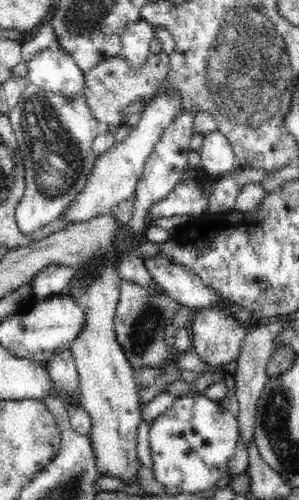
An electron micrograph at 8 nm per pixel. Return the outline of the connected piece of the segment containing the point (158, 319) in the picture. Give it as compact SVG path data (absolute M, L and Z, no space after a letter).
M131 280L120 281L119 301L117 302L117 313L114 319L116 340L120 343L121 349L128 357L131 367L138 370L142 367L161 366L169 362L172 357L168 355L164 330L172 324L172 320L179 310L179 302L170 298L165 291L150 290L142 288Z

